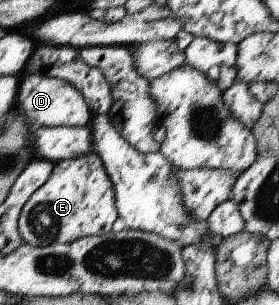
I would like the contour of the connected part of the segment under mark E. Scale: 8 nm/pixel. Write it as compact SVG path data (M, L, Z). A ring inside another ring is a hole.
M94 151L53 163L47 181L23 204L18 217L22 243L31 247L66 244L87 236L107 233L117 219L112 183Z

